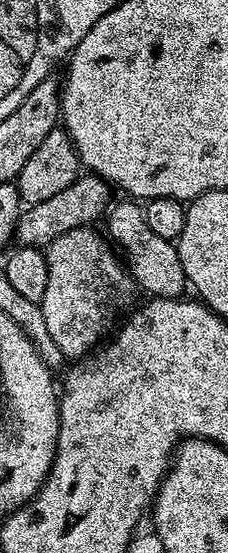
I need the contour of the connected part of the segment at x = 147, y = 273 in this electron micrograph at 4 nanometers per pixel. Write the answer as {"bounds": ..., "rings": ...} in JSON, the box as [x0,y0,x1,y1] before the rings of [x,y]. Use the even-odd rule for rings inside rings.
{"bounds":[105,200,188,298],"rings":[[[134,200],[115,201],[105,215],[105,233],[109,241],[120,251],[124,265],[134,277],[134,285],[150,298],[181,298],[187,293],[188,283],[184,264],[180,264],[177,245],[163,240],[157,232],[148,228],[148,220],[144,220],[142,206]]]}

